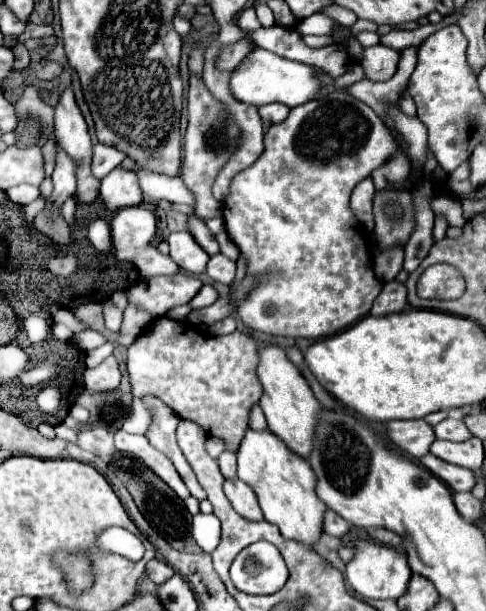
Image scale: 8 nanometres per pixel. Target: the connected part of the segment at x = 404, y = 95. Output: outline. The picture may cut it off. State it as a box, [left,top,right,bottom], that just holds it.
[398,89,417,117]

